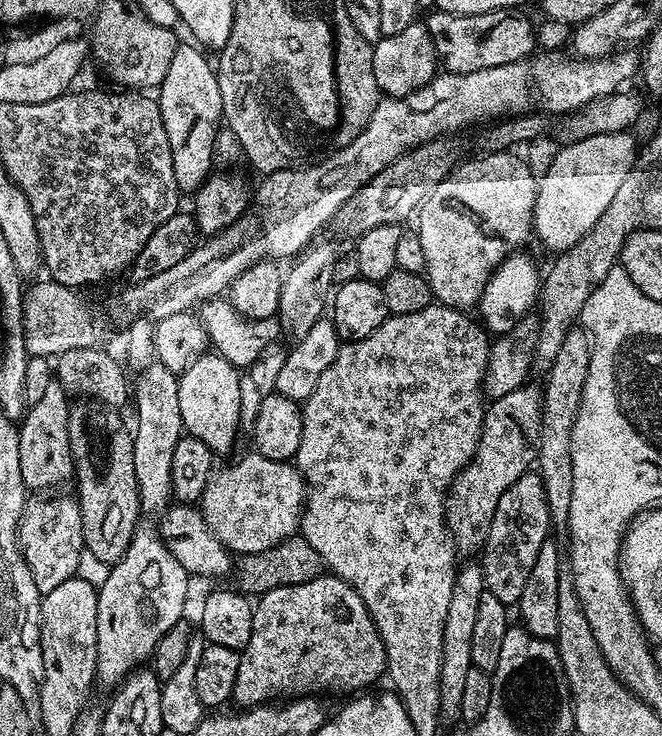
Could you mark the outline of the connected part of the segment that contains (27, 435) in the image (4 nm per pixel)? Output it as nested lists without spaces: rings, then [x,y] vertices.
[[[53,378],[46,386],[42,398],[28,405],[23,420],[19,421],[18,466],[22,466],[22,482],[25,489],[40,494],[43,488],[56,488],[74,472],[70,434],[68,433],[68,405],[70,396],[64,393],[60,380]]]

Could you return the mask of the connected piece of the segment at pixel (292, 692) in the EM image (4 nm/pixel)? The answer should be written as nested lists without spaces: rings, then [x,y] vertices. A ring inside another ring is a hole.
[[[321,574],[310,582],[270,590],[255,601],[250,642],[240,652],[238,682],[234,682],[232,700],[245,709],[258,708],[273,698],[324,694],[320,692],[356,694],[367,689],[364,687],[374,683],[379,676],[383,677],[387,667],[388,655],[384,643],[362,598],[342,578]]]

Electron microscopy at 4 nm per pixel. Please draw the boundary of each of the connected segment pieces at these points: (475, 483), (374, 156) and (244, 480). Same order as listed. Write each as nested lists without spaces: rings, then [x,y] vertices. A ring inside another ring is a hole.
[[[525,386],[517,391],[511,392],[510,394],[506,394],[504,397],[502,397],[501,400],[492,400],[491,403],[487,405],[485,414],[484,414],[484,428],[480,432],[480,444],[476,447],[476,453],[472,456],[472,461],[468,463],[468,466],[466,467],[466,474],[462,474],[462,478],[456,478],[452,482],[451,488],[448,490],[448,495],[444,499],[444,504],[450,504],[452,508],[454,508],[454,514],[452,514],[452,517],[449,519],[449,523],[454,524],[454,531],[451,533],[451,538],[453,544],[456,545],[457,553],[464,554],[464,552],[476,552],[479,553],[481,549],[483,549],[484,546],[484,540],[482,538],[482,534],[488,534],[486,531],[486,526],[490,526],[490,524],[484,524],[486,522],[486,518],[490,518],[490,514],[494,514],[494,502],[498,502],[498,498],[502,498],[502,494],[504,491],[507,490],[507,488],[510,487],[514,482],[518,482],[518,478],[520,477],[523,472],[529,471],[530,465],[528,464],[531,462],[533,463],[534,460],[534,444],[532,441],[532,444],[530,441],[528,441],[528,436],[526,433],[524,433],[524,428],[522,425],[519,424],[518,421],[515,420],[514,417],[508,416],[508,412],[513,412],[514,415],[520,416],[523,414],[523,412],[536,412],[539,413],[542,408],[542,400],[541,397],[538,395],[537,389],[536,392],[534,389],[531,388],[531,386]],[[484,470],[488,470],[488,476],[484,476],[482,472]]]
[[[628,50],[599,56],[596,60],[577,58],[572,54],[559,56],[552,52],[549,56],[536,54],[526,60],[486,70],[441,71],[430,83],[414,90],[409,96],[381,99],[374,114],[370,114],[370,122],[366,122],[366,130],[362,130],[350,146],[335,149],[319,162],[304,167],[267,173],[261,179],[263,181],[257,192],[254,192],[254,208],[256,204],[259,220],[250,224],[239,220],[207,237],[168,270],[130,285],[121,294],[119,306],[129,316],[147,314],[160,319],[191,311],[205,300],[217,299],[237,277],[258,261],[271,259],[280,262],[282,258],[291,259],[304,252],[317,237],[316,232],[341,213],[362,185],[419,144],[451,133],[451,128],[460,128],[479,116],[492,116],[498,112],[512,114],[527,109],[531,100],[537,104],[537,109],[545,113],[568,114],[600,96],[611,95],[623,85],[620,84],[623,80],[635,77],[640,67],[639,55],[635,51],[624,51]]]
[[[249,450],[233,468],[217,467],[204,487],[198,501],[200,513],[208,528],[228,551],[240,556],[253,556],[256,552],[277,548],[284,540],[297,535],[300,514],[306,507],[306,485],[295,463],[266,458],[261,452]]]

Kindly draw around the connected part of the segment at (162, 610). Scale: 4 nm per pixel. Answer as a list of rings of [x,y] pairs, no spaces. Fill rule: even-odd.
[[[141,522],[136,525],[136,533],[122,558],[111,565],[109,577],[99,586],[98,598],[98,646],[96,647],[96,680],[99,683],[119,686],[131,672],[136,671],[156,651],[158,642],[170,626],[174,626],[185,615],[184,603],[188,600],[188,571],[170,554],[161,540],[155,523]]]

